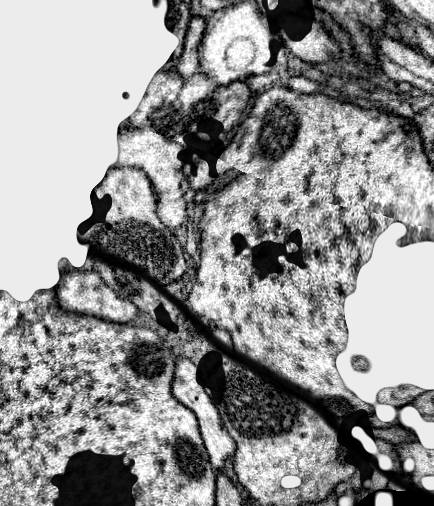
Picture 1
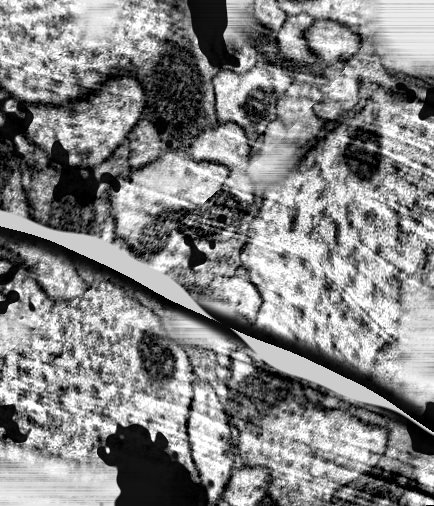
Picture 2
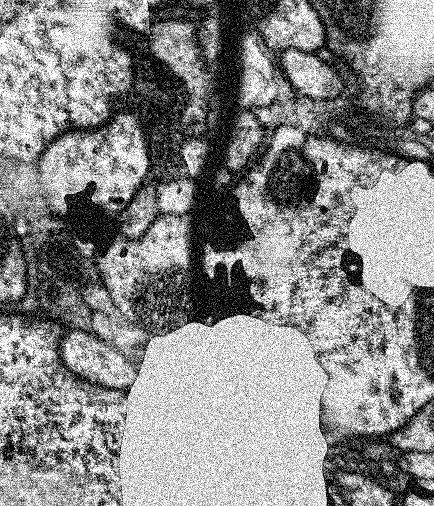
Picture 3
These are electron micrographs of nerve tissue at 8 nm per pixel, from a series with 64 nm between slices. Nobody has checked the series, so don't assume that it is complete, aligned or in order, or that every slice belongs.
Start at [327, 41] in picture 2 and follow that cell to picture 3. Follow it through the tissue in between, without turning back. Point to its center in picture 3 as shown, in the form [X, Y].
[311, 76]

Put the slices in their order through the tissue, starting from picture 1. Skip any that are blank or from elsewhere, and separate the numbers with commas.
1, 3, 2

